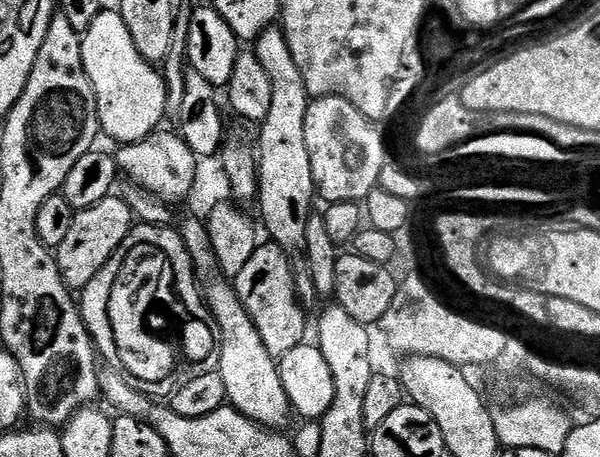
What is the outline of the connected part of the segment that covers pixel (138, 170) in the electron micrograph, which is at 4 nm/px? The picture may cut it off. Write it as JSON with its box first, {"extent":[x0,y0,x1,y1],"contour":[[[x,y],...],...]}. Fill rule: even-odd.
{"extent":[114,130,196,203],"contour":[[[164,130],[153,132],[142,142],[123,144],[118,149],[120,151],[115,152],[114,158],[117,168],[123,174],[125,172],[133,184],[138,184],[158,198],[175,203],[178,199],[185,200],[191,194],[196,155],[177,132]]]}

